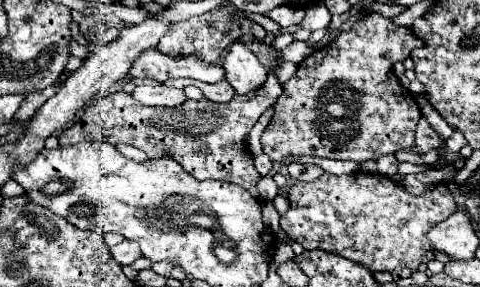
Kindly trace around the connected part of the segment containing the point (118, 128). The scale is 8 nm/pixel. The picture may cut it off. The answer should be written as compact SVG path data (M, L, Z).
M282 57L272 61L268 69L266 83L250 91L246 95L236 95L228 103L214 103L214 101L192 101L184 103L184 107L148 107L136 101L126 91L110 93L102 99L94 99L88 103L84 115L78 123L70 129L62 131L60 145L76 145L80 141L104 141L110 145L126 143L136 149L142 149L150 159L160 159L164 149L170 149L174 159L196 179L220 179L228 183L236 183L258 199L256 183L260 179L258 171L254 169L252 155L246 151L246 139L250 129L256 125L260 115L274 107L276 99L282 95L282 83L276 77L276 71L282 65Z

